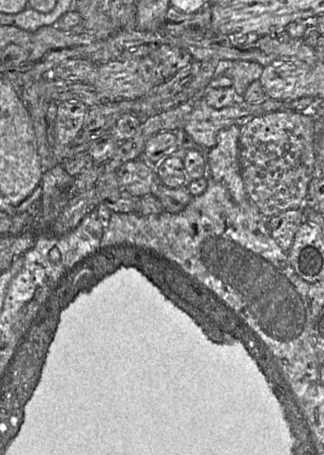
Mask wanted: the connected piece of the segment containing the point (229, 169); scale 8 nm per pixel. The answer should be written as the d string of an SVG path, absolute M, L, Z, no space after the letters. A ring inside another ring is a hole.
M240 126L221 129L216 145L207 153L207 174L226 187L232 199L241 203L248 200L239 161Z

